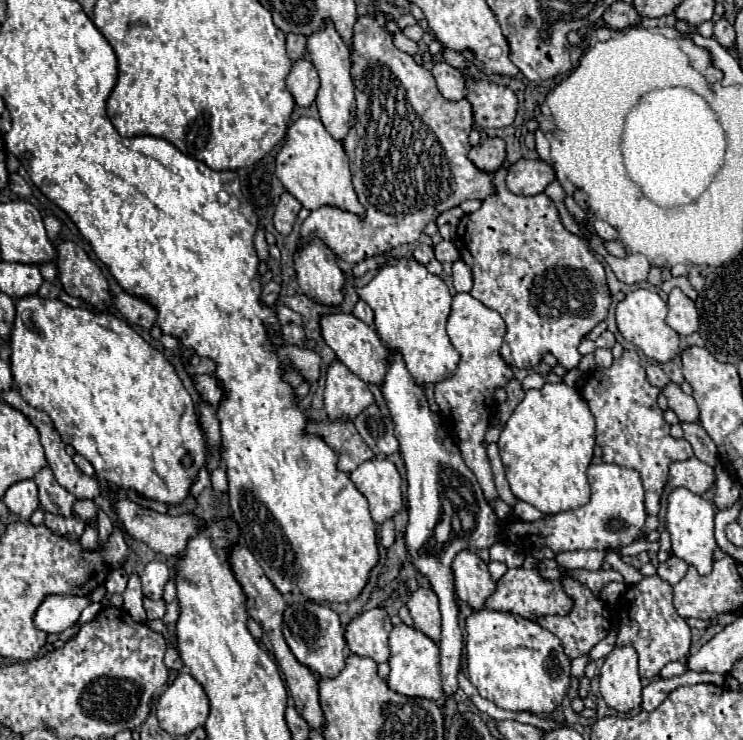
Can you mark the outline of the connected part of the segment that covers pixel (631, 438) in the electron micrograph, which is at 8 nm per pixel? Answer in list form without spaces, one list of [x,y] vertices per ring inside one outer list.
[[[624,350],[606,370],[594,370],[582,384],[582,396],[590,404],[590,412],[596,418],[596,442],[602,448],[602,460],[640,472],[646,492],[646,512],[656,516],[660,510],[660,496],[668,480],[668,466],[676,460],[688,460],[694,456],[692,446],[680,438],[670,436],[670,424],[664,420],[664,412],[658,408],[656,398],[660,388],[652,386],[646,378],[648,360],[638,350]]]

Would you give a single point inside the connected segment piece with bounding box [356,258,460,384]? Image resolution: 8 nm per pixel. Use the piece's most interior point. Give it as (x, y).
(411, 306)

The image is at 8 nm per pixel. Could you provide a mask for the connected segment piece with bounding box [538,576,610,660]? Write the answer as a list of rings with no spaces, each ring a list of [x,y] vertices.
[[[572,576],[562,578],[562,590],[572,598],[572,610],[566,616],[542,616],[542,618],[538,618],[538,624],[542,628],[554,632],[560,638],[566,656],[572,660],[572,658],[588,654],[592,650],[592,646],[598,644],[608,634],[610,610],[602,598],[598,598],[590,588],[586,588]]]

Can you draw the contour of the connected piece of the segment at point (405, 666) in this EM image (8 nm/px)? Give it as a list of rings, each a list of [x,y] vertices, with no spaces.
[[[398,624],[392,628],[388,636],[388,648],[390,648],[390,674],[386,678],[388,686],[404,696],[418,696],[440,702],[444,698],[442,684],[440,684],[440,658],[438,658],[438,646],[434,640],[430,640],[420,630],[414,630],[406,624]]]

